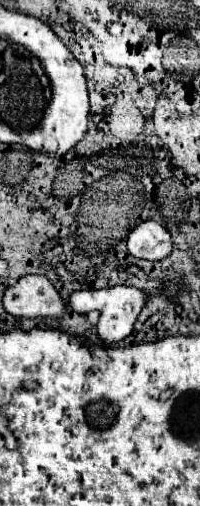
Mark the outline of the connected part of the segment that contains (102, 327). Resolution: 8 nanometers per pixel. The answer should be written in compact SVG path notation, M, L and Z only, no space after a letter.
M115 285L115 287L107 287L107 289L86 289L75 291L69 297L69 304L73 311L86 315L90 311L100 310L101 317L97 323L97 335L101 341L107 343L119 343L125 337L131 335L131 329L137 321L139 311L143 309L143 303L147 301L147 295L135 287L123 287L123 285Z

